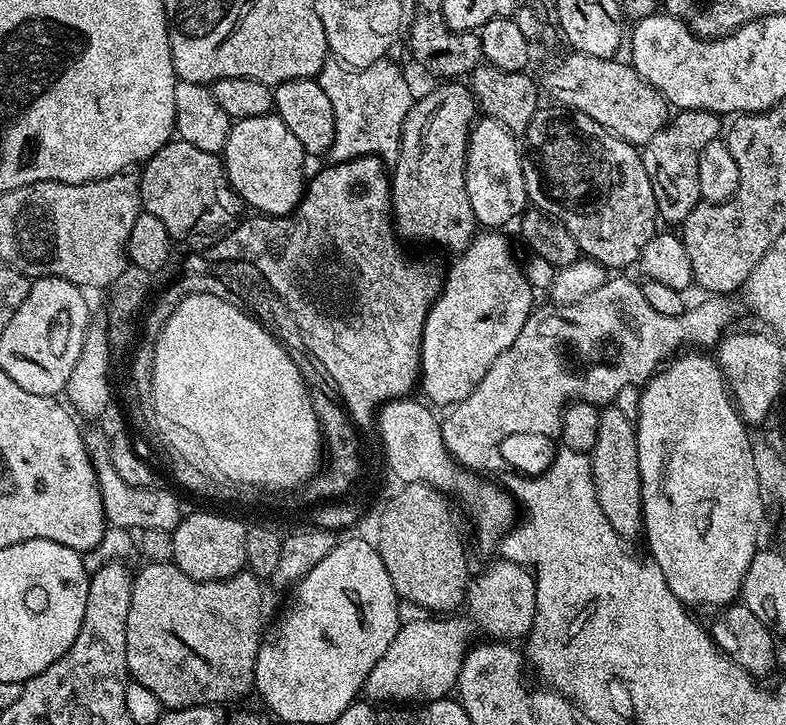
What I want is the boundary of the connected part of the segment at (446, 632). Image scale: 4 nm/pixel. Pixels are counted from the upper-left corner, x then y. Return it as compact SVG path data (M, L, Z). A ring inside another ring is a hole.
M421 618L401 623L400 629L394 634L394 642L386 646L386 654L382 654L374 670L370 670L362 689L363 695L369 701L383 702L388 706L412 706L417 702L445 699L456 687L456 680L464 665L464 656L470 647L467 622L452 619L456 618Z

